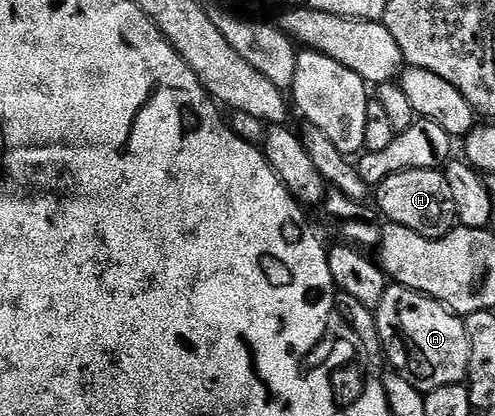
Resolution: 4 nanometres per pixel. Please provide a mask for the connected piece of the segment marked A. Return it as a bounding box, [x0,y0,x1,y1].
[374,284,470,391]

